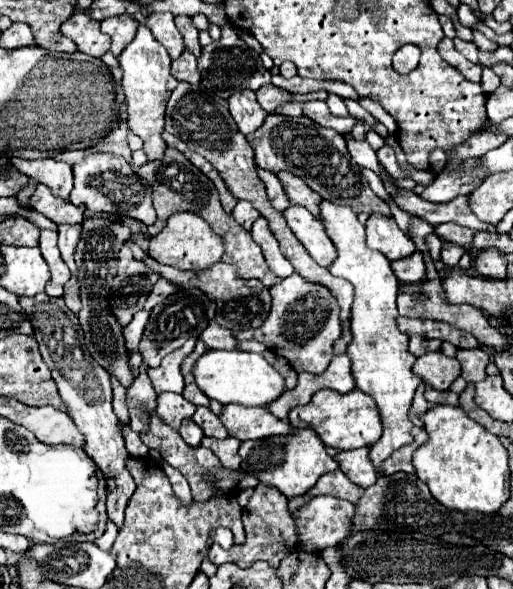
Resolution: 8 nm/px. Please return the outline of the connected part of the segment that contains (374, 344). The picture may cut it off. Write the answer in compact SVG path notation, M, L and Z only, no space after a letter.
M322 201L322 221L328 237L338 249L338 257L328 271L336 277L344 277L346 281L350 281L356 293L350 317L354 339L348 345L348 357L352 361L352 375L356 379L356 387L370 395L378 405L382 437L370 447L370 459L376 471L380 471L382 461L412 439L410 429L414 425L408 419L408 409L412 405L414 391L422 381L412 371L416 357L408 351L410 337L406 333L400 333L396 325L396 293L400 283L392 273L390 261L380 251L368 249L364 225L358 221L352 209L334 205L330 201Z

